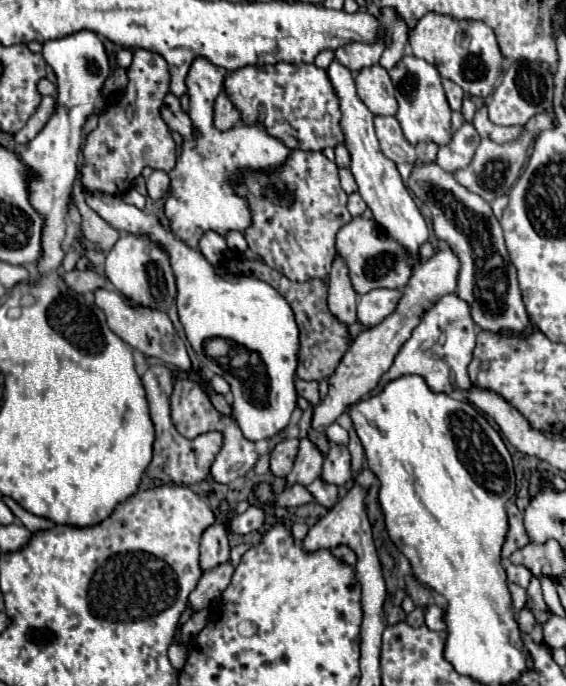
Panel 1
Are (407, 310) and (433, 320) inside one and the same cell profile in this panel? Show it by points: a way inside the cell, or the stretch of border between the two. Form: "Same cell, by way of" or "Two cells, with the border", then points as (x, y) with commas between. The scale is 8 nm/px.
Two cells, with the border (408, 340), (412, 336), (412, 331), (423, 319), (424, 313), (432, 310), (432, 307), (435, 307), (435, 304), (439, 303), (440, 299), (446, 296)

